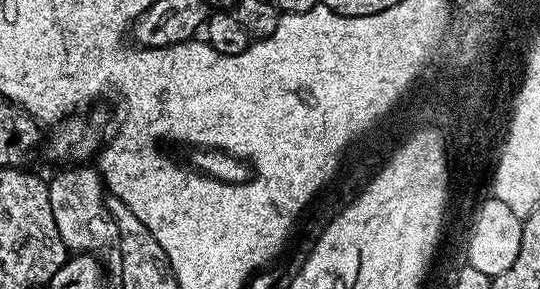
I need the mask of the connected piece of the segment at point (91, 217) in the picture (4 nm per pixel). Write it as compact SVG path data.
M76 164L73 170L64 170L56 174L48 182L48 195L50 196L50 212L54 212L54 224L58 224L58 236L62 236L64 245L69 251L81 254L99 256L101 259L112 260L120 257L120 237L116 222L110 216L110 212L104 203L106 187L103 178L100 177L99 169L88 167L88 164Z

